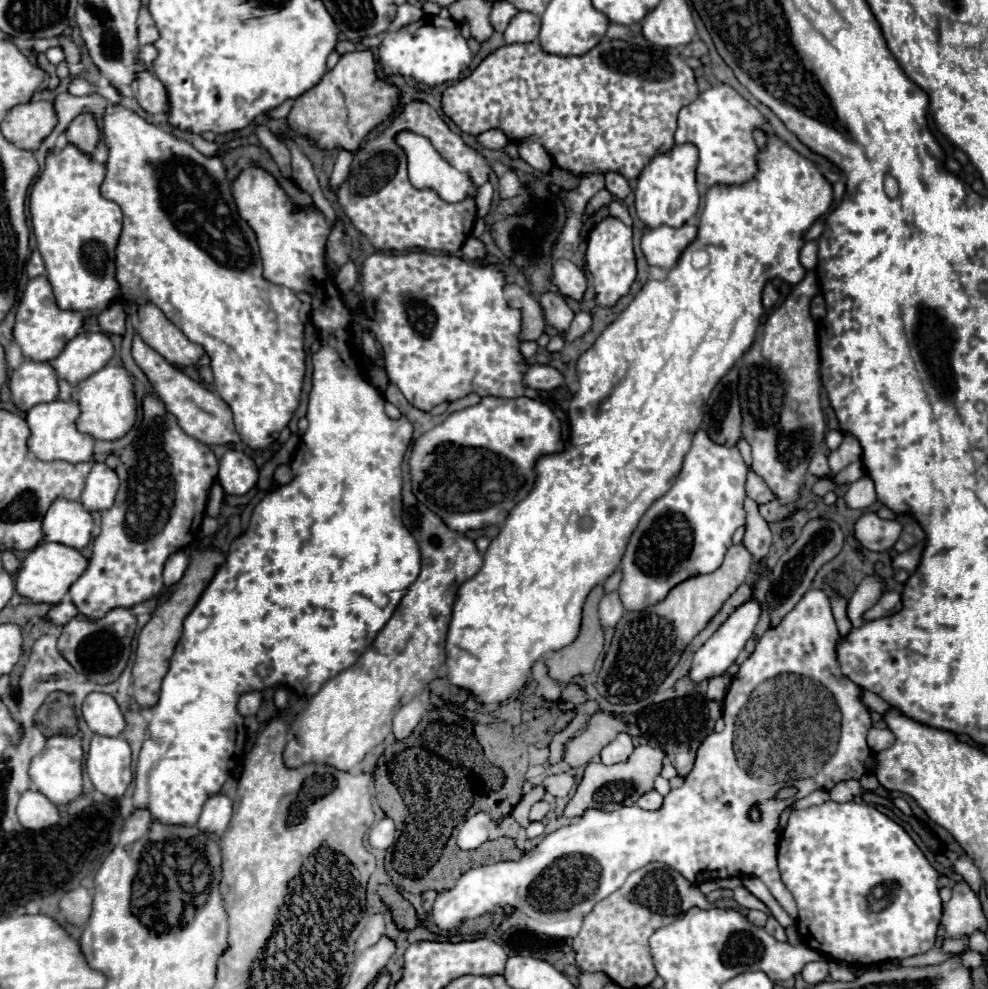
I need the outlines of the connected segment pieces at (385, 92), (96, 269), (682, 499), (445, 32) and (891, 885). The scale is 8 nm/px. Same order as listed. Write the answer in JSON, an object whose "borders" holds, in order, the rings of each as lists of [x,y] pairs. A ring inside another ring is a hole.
{"borders":[[[[355,50],[343,54],[337,66],[327,72],[319,84],[303,92],[295,100],[287,118],[291,128],[315,138],[319,146],[355,152],[371,130],[375,130],[387,118],[397,116],[405,104],[407,102],[401,96],[401,90],[377,74],[377,60],[373,52]]],[[[65,144],[61,152],[47,154],[45,170],[31,188],[33,232],[57,304],[63,310],[101,312],[119,294],[113,260],[121,234],[121,208],[99,194],[105,172],[105,164],[95,162],[75,144]]],[[[705,430],[695,432],[693,446],[689,454],[685,456],[683,470],[679,472],[675,484],[663,498],[653,502],[653,506],[645,512],[621,560],[623,580],[619,586],[619,596],[627,610],[645,608],[647,604],[655,604],[663,600],[663,596],[667,596],[667,592],[675,584],[691,576],[703,574],[703,572],[713,572],[715,568],[721,566],[727,548],[733,544],[731,542],[733,532],[745,524],[745,508],[743,508],[745,478],[747,478],[747,468],[737,448],[715,444]]],[[[423,16],[419,22],[403,26],[401,30],[383,34],[379,46],[379,60],[385,74],[411,76],[417,82],[437,86],[445,82],[455,82],[461,72],[465,72],[473,60],[467,40],[461,34],[461,26],[451,18]]],[[[829,800],[821,806],[793,810],[779,836],[777,860],[781,880],[797,902],[797,932],[801,942],[827,958],[871,970],[893,958],[903,960],[925,954],[935,944],[941,922],[939,872],[929,864],[911,836],[877,808],[865,802],[837,804]]]]}

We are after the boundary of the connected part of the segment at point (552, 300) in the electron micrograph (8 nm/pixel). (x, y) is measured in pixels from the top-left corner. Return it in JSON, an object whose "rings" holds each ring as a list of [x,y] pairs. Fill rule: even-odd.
{"rings":[[[545,292],[539,296],[539,302],[545,310],[545,320],[559,332],[565,332],[573,320],[573,310],[559,292]]]}

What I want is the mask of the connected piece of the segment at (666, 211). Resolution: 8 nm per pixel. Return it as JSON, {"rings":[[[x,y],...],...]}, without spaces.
{"rings":[[[693,144],[673,146],[671,152],[655,156],[637,180],[635,188],[635,212],[647,228],[659,228],[663,224],[679,228],[683,226],[699,206],[699,190],[695,184],[697,148]]]}

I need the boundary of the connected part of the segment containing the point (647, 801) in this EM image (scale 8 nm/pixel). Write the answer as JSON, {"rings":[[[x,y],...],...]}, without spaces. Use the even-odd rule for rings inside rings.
{"rings":[[[651,790],[651,792],[647,792],[647,796],[639,798],[637,806],[643,810],[659,810],[663,806],[663,796],[657,790]]]}

